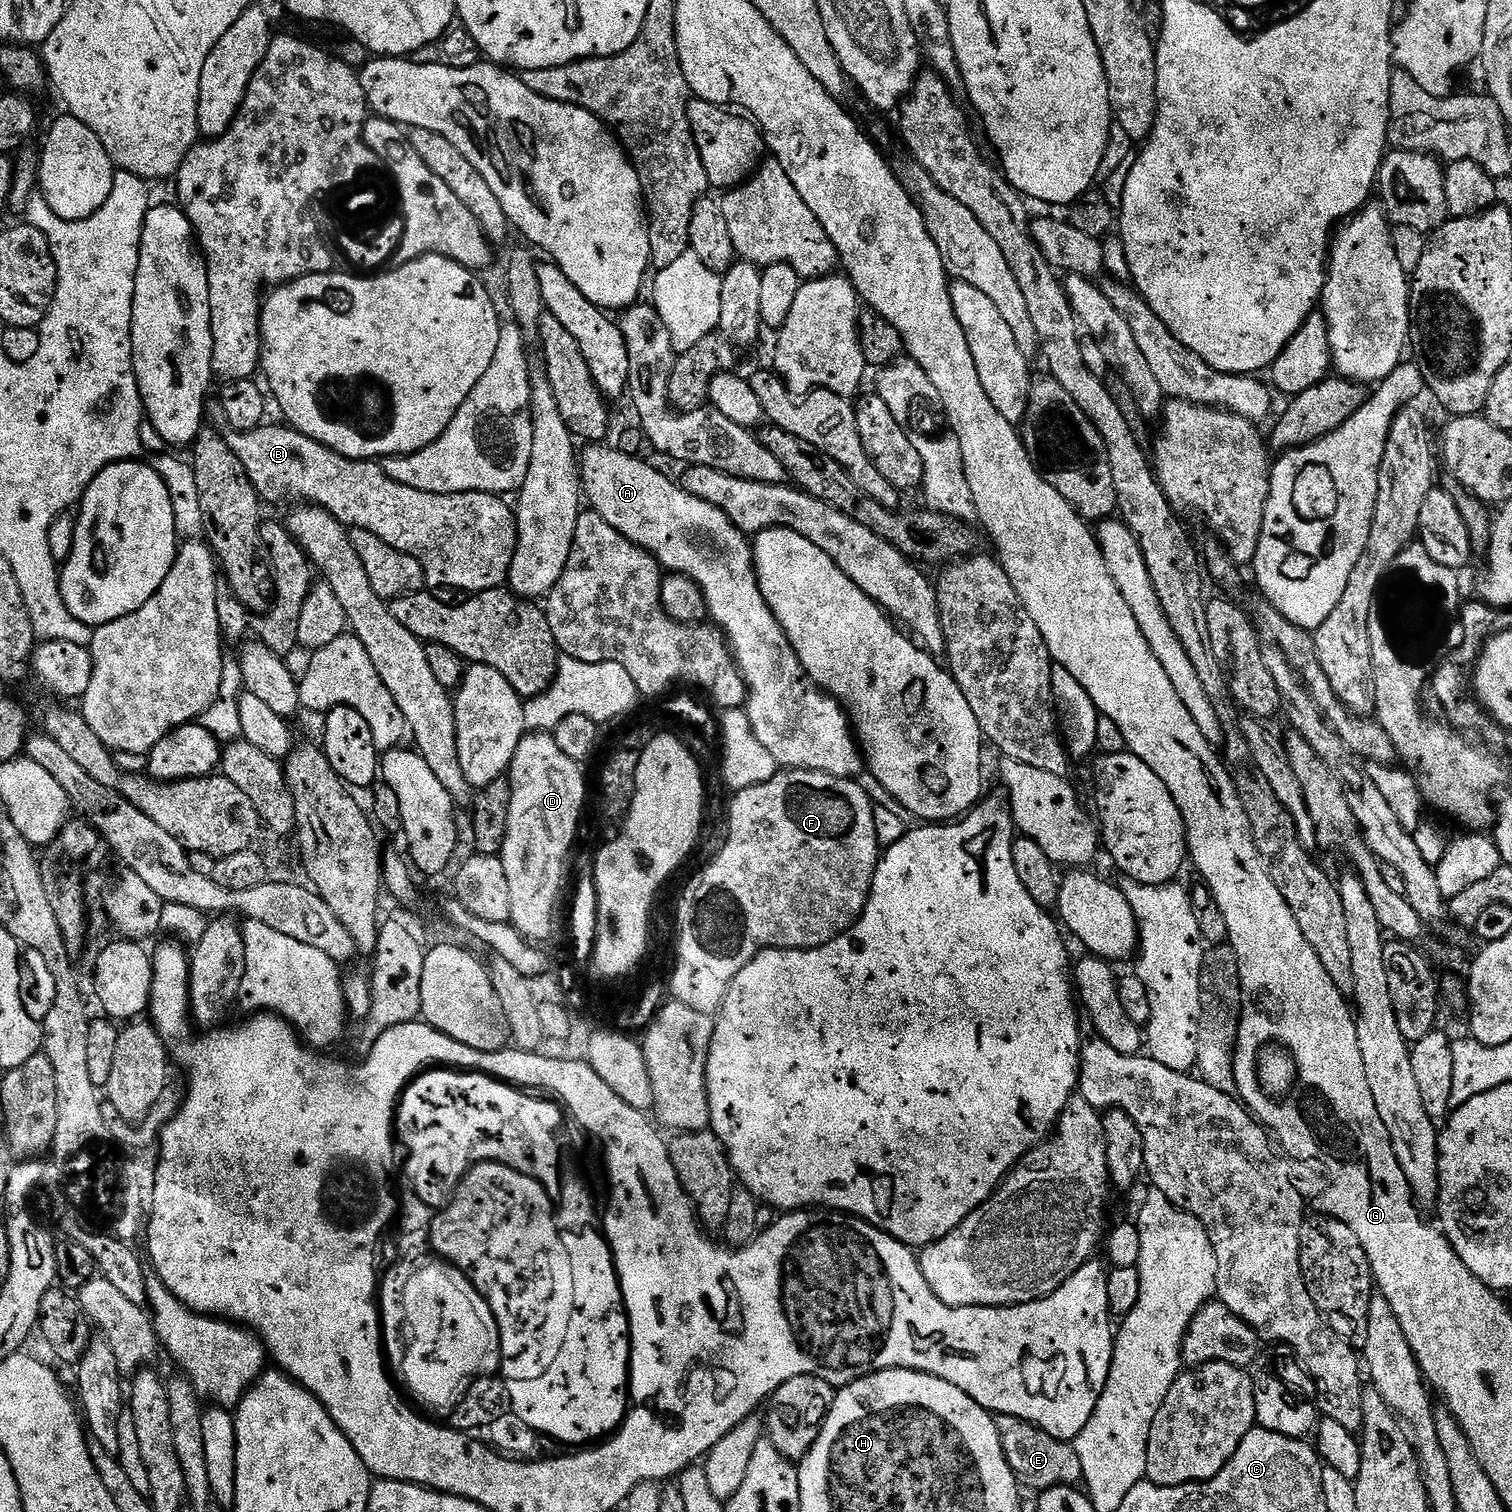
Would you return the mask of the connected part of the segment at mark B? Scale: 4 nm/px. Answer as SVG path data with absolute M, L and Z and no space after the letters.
M261 426L250 430L249 432L233 432L227 433L226 439L230 450L234 450L234 454L238 454L238 462L242 462L242 466L246 470L246 474L250 478L250 482L255 486L256 492L265 501L268 500L284 500L293 492L296 496L305 496L309 505L317 508L324 508L336 521L349 529L365 528L370 530L370 534L378 534L378 538L382 538L382 542L386 542L390 546L394 546L398 550L402 550L402 554L410 554L414 558L418 558L418 562L424 571L424 582L429 589L440 590L436 588L457 588L458 591L464 592L460 594L475 594L477 592L485 592L491 588L501 587L508 579L508 570L512 561L513 551L516 549L516 514L511 503L507 504L507 499L501 498L495 492L455 492L454 494L430 494L422 490L414 490L414 486L402 486L402 482L394 482L394 478L390 478L384 473L383 467L376 460L351 460L342 454L338 454L334 450L330 450L326 446L322 446L318 442L314 442L314 438L310 438L306 434L296 431L291 426L283 426L284 428L268 428L269 426Z

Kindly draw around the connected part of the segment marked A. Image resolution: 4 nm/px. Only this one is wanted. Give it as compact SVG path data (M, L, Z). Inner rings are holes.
M592 442L587 445L588 448L579 453L578 467L580 469L580 483L582 485L583 495L590 503L591 511L596 512L602 517L607 524L614 526L614 530L618 530L630 542L634 542L640 548L646 549L648 553L661 566L661 569L668 572L680 572L684 576L689 576L691 580L695 580L699 584L702 594L704 595L704 607L707 615L710 617L711 623L719 628L724 634L724 639L728 642L731 655L734 657L734 663L738 671L742 674L744 684L748 688L748 699L746 701L746 711L748 721L754 730L754 734L758 738L758 742L762 742L762 746L766 746L766 750L770 750L770 754L777 762L781 769L791 770L801 768L802 770L818 770L826 774L834 774L835 776L846 776L856 778L862 772L862 753L858 747L858 741L854 735L854 729L848 719L848 713L844 711L840 701L835 700L827 692L816 687L809 680L808 675L804 673L802 662L798 658L798 654L794 650L794 646L790 646L790 642L786 638L786 634L782 630L782 626L778 622L778 618L774 618L774 614L770 610L770 606L766 606L766 598L762 598L762 590L758 586L758 578L756 577L756 567L754 566L754 558L752 557L752 540L738 526L734 526L734 522L730 522L730 518L726 518L726 514L722 510L718 510L718 506L710 506L710 502L702 502L702 498L694 498L694 494L690 494L679 483L676 484L664 472L659 472L652 464L647 464L644 458L640 456L631 456L625 452L621 452L619 447L612 446L607 448L607 443Z

